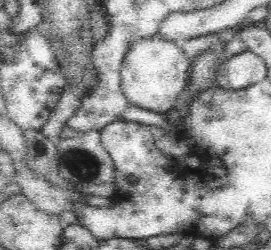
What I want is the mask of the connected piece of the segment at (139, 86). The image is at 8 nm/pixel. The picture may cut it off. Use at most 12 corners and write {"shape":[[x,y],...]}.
{"shape":[[155,34],[121,66],[129,106],[169,114],[191,58]]}

